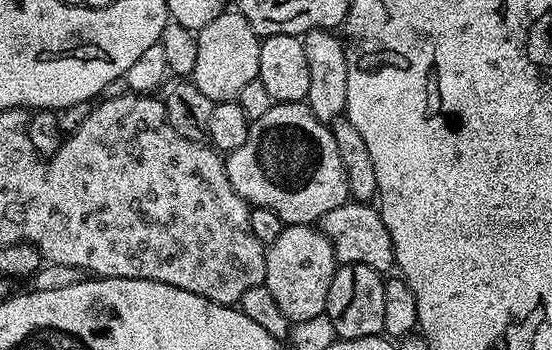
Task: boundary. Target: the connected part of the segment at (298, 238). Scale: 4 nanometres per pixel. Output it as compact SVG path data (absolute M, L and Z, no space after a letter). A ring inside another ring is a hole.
M285 225L282 235L278 235L274 243L266 246L264 258L266 259L266 275L263 285L270 291L270 299L274 299L278 311L286 315L289 323L302 319L314 319L314 315L325 313L326 295L330 295L330 279L334 279L338 262L330 239L326 239L326 235L321 233L319 228L311 225Z

